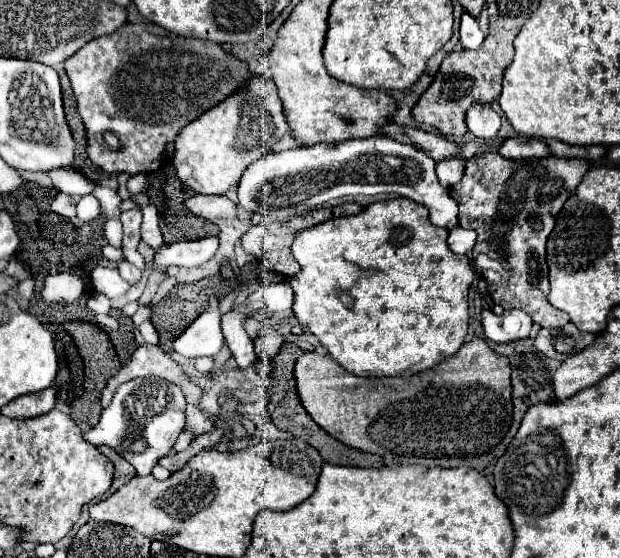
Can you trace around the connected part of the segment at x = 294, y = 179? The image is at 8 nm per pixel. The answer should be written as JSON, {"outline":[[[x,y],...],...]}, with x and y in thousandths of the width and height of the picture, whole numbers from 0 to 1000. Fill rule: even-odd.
{"outline":[[[624,242],[531,260],[515,256],[508,263],[476,263],[453,274],[434,274],[405,292],[382,332],[389,371],[405,382],[434,382],[440,392],[489,385],[547,353],[608,346],[640,346],[644,353],[689,367],[692,392],[705,407],[731,410],[737,403],[737,364],[705,324],[702,289],[685,271],[650,260]]]}

